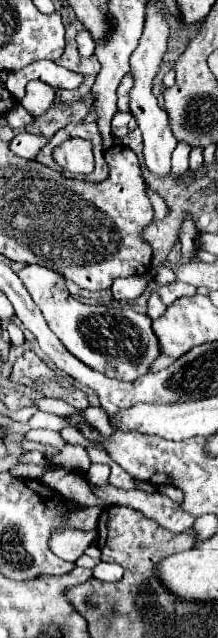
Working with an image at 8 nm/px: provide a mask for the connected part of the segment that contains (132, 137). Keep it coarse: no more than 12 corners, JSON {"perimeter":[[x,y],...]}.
{"perimeter":[[139,129],[129,131],[123,139],[113,137],[115,145],[125,145],[137,153],[143,165],[143,139]]}

